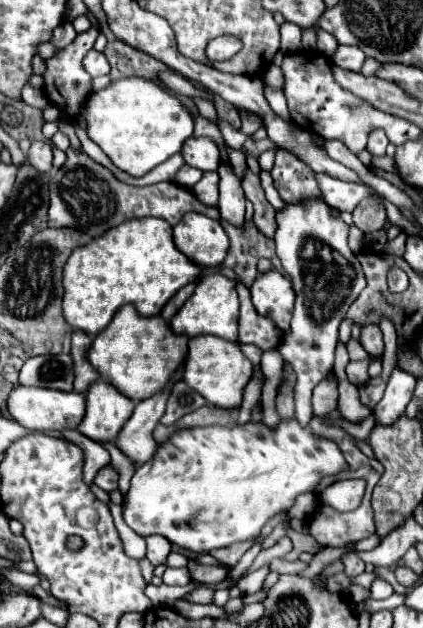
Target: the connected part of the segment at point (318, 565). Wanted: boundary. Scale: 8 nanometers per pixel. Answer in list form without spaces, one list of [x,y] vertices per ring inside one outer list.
[[[321,549],[321,551],[317,551],[315,555],[313,555],[313,559],[311,559],[311,563],[309,563],[309,567],[303,571],[303,573],[299,573],[301,577],[307,577],[307,579],[313,579],[315,575],[319,575],[327,565],[331,565],[333,561],[337,561],[339,557],[343,555],[343,549]]]

